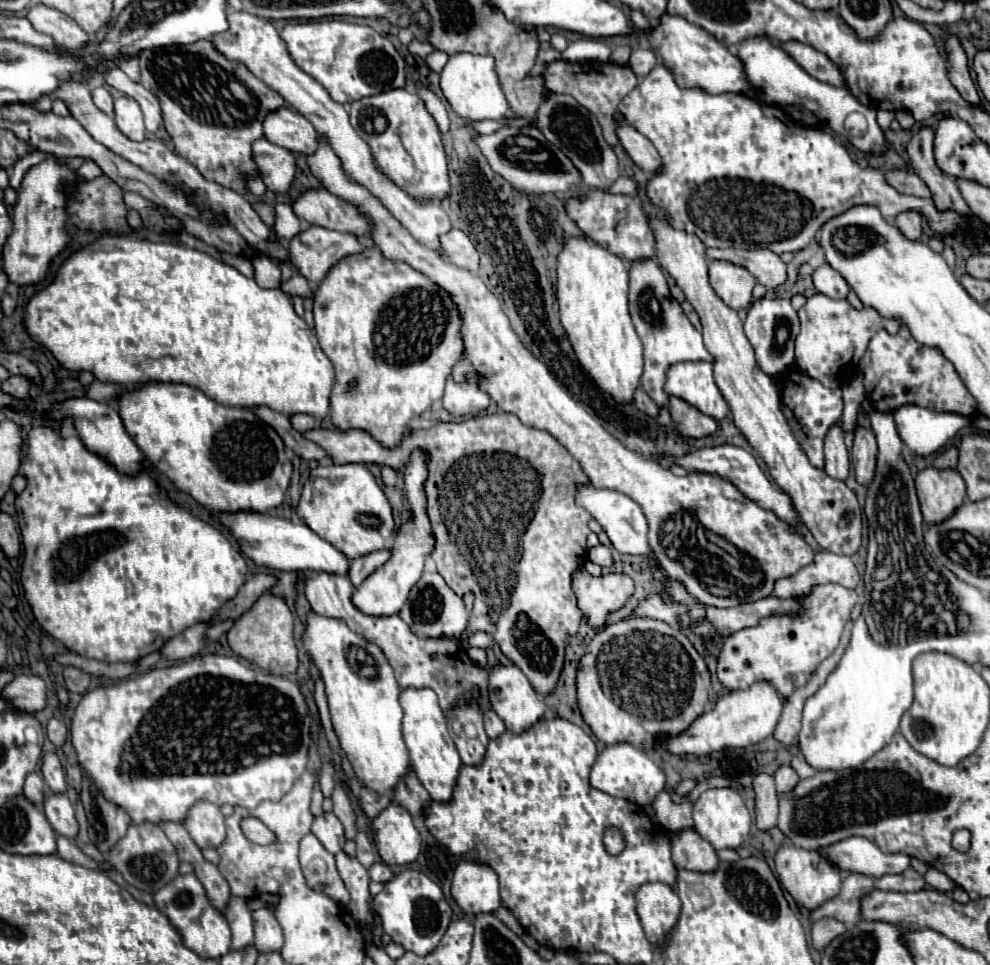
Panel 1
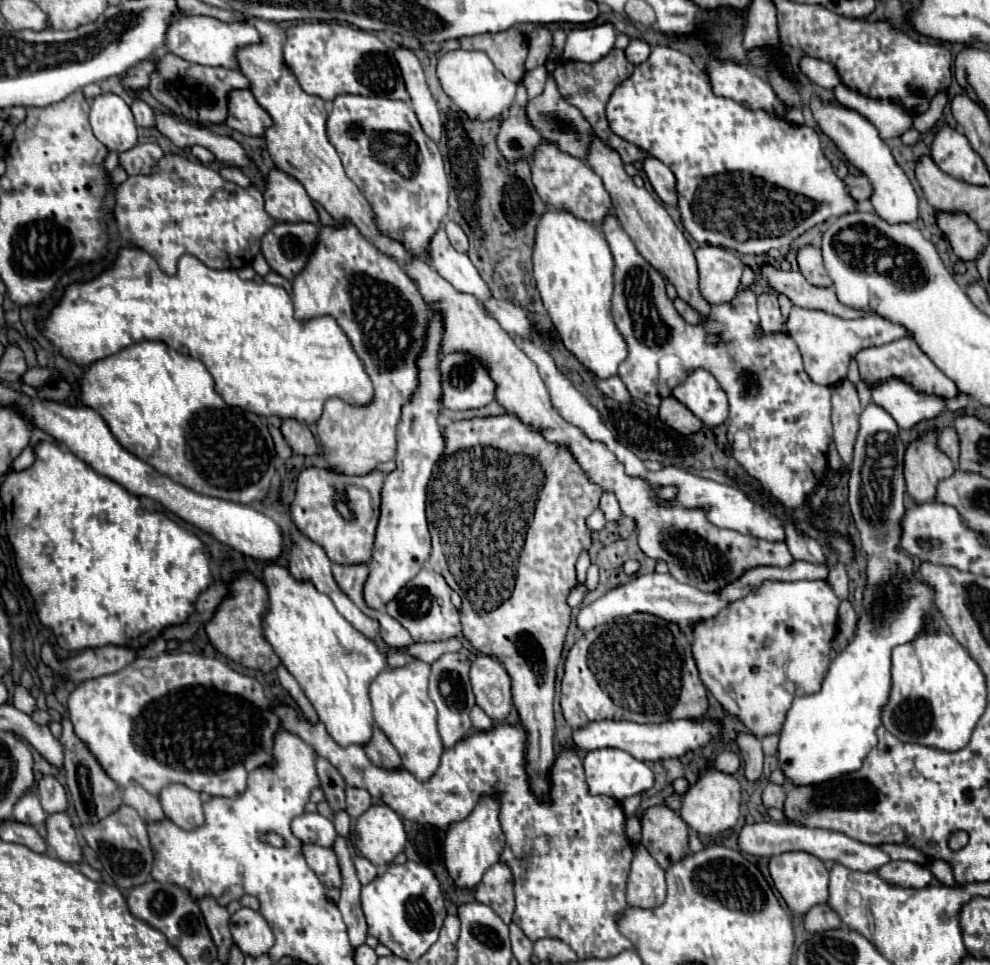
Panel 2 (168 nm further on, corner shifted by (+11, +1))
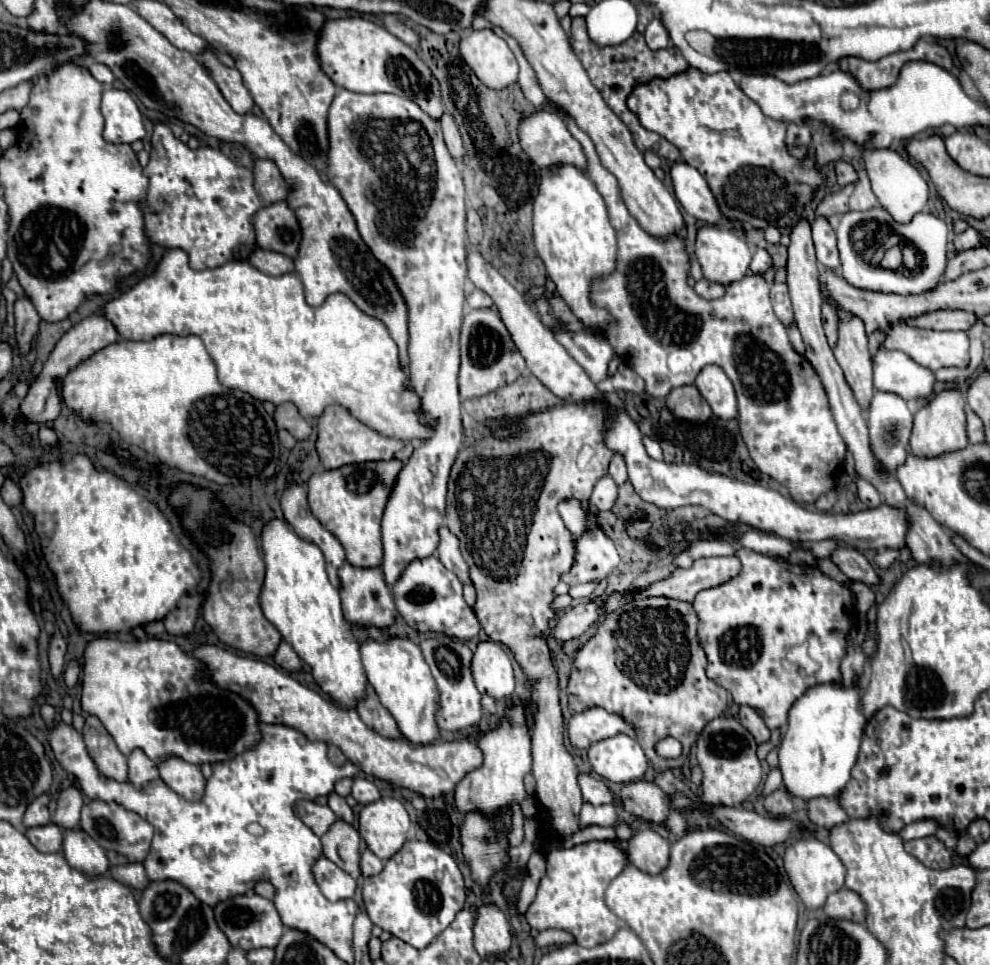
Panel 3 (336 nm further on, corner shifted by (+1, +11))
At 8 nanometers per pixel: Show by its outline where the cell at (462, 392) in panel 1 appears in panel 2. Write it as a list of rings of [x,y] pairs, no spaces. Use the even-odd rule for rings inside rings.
[[[455,352],[447,356],[439,356],[439,372],[441,372],[441,402],[445,408],[451,410],[469,410],[469,408],[481,408],[495,400],[495,384],[489,378],[487,370],[481,366],[481,362],[469,354]]]

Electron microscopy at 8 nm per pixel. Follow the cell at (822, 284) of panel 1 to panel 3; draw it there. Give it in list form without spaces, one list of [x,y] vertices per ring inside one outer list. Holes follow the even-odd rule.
[[[823,216],[813,220],[813,242],[815,242],[815,252],[817,252],[819,264],[823,264],[825,268],[831,268],[831,270],[839,270],[841,262],[839,262],[835,232],[833,232],[831,224],[827,222],[827,218],[823,218]]]

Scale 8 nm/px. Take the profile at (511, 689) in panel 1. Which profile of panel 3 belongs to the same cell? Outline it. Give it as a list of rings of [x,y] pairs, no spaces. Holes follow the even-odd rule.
[[[485,640],[477,644],[471,660],[471,672],[481,694],[489,694],[497,700],[511,696],[515,686],[513,668],[507,652],[499,642]]]

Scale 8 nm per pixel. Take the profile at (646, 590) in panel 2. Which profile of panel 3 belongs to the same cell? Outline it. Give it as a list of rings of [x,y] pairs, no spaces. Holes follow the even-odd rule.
[[[583,602],[577,604],[571,610],[565,610],[563,614],[557,616],[553,628],[549,630],[549,634],[545,634],[545,638],[555,638],[555,640],[571,640],[581,636],[599,616],[601,612],[601,602]]]

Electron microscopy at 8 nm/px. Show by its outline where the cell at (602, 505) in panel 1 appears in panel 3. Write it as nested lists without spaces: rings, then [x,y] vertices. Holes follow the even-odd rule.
[[[615,454],[611,458],[611,464],[609,464],[609,474],[613,476],[613,480],[621,486],[623,482],[627,482],[627,466],[623,462],[623,456],[621,454]]]

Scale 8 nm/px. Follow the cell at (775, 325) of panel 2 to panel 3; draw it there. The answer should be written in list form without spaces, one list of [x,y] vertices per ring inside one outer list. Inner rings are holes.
[[[785,284],[771,286],[771,302],[773,302],[773,310],[775,310],[777,318],[785,326],[793,324],[793,308],[791,308],[791,300],[789,300],[789,292],[787,292]]]

